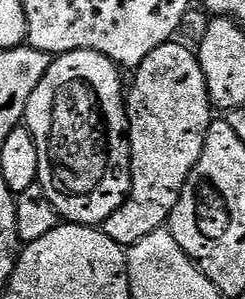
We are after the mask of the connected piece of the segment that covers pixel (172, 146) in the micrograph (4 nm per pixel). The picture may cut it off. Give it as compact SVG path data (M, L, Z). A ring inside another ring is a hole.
M172 40L169 43L162 44L157 47L156 50L153 50L148 57L144 58L142 62L138 65L133 72L133 82L129 84L126 96L125 103L127 105L127 121L128 121L128 136L130 138L130 194L126 198L126 202L118 208L106 220L106 222L101 226L101 230L106 234L107 237L117 242L118 245L123 246L124 248L131 247L141 240L141 238L148 237L149 234L153 232L160 231L170 219L173 209L176 208L177 198L180 197L180 191L184 188L185 182L188 180L189 174L192 172L193 166L196 165L197 159L201 156L201 150L204 149L204 142L207 140L208 128L211 125L213 119L213 105L211 99L208 96L208 84L205 82L204 71L201 70L200 62L198 55L191 49L191 51L178 44L178 41Z

